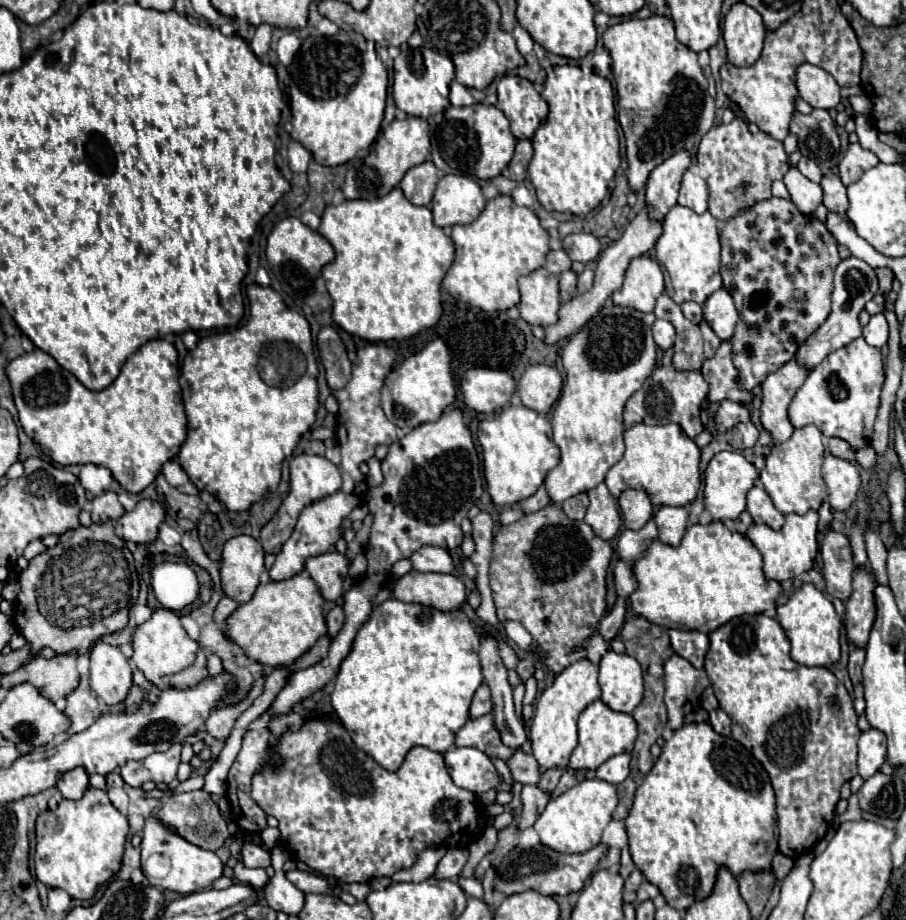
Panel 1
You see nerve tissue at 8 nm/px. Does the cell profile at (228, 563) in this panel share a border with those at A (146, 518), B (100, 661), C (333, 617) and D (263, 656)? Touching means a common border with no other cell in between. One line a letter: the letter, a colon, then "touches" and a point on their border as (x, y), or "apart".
A: apart
B: apart
C: apart
D: touches (251, 597)

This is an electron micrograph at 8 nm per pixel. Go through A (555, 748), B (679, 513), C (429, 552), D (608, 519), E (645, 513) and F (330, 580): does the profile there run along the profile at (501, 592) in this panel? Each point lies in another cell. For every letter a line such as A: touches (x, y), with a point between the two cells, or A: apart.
A: touches (569, 665)
B: apart
C: apart
D: touches (593, 531)
E: apart
F: apart

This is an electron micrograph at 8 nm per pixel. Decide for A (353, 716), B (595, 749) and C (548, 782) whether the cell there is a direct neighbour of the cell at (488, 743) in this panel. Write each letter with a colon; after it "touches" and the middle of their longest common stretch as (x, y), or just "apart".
A: touches (457, 731)
B: apart
C: apart

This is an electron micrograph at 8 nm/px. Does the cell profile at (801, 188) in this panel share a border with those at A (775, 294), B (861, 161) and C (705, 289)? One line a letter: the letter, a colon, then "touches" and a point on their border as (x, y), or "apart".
A: touches (798, 208)
B: apart
C: apart

